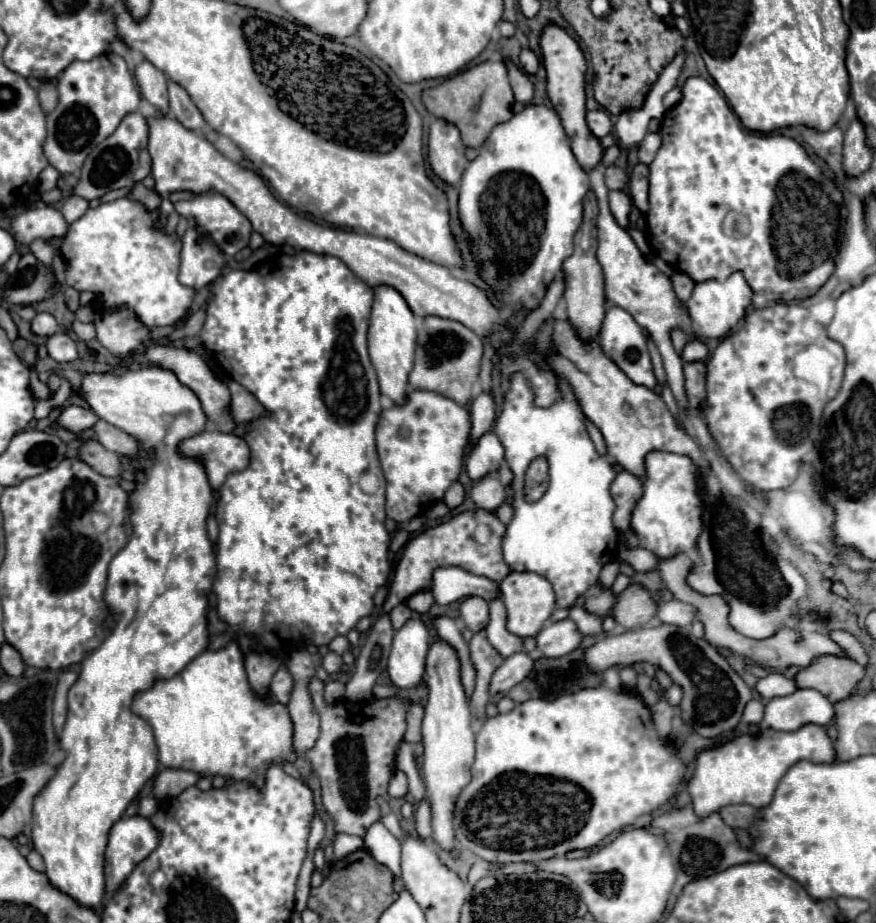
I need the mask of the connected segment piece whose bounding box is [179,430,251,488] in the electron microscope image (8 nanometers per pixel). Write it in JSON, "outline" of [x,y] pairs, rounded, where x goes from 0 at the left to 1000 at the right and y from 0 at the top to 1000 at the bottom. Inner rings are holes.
{"outline":[[[248,466],[209,477],[204,488],[218,496],[229,494],[243,529],[252,529],[264,511],[280,509],[287,498],[287,488],[282,488],[282,479],[277,479],[277,475]]]}

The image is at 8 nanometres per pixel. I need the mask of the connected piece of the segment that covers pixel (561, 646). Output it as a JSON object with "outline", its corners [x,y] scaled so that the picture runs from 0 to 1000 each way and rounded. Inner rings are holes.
{"outline":[[[652,670],[638,674],[624,674],[620,683],[613,687],[613,704],[618,711],[638,713],[656,702],[661,702],[666,687],[661,685],[659,676]]]}

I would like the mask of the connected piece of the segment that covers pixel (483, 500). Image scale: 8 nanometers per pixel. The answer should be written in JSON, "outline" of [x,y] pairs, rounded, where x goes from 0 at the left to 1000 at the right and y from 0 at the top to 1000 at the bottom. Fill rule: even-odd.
{"outline":[[[556,516],[549,522],[540,524],[538,540],[547,550],[563,555],[576,544],[576,527],[570,522],[567,516]]]}

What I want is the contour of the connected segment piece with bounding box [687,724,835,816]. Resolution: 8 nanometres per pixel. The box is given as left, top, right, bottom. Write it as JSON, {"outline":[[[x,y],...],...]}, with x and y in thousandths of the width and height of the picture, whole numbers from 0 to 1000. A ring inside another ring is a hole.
{"outline":[[[919,784],[908,793],[873,791],[864,797],[844,797],[821,810],[803,813],[793,826],[793,839],[784,849],[791,875],[796,884],[809,884],[821,875],[839,869],[848,869],[862,875],[871,875],[880,869],[882,858],[894,839],[912,823],[933,828],[946,828],[953,823],[949,800],[939,787]]]}

